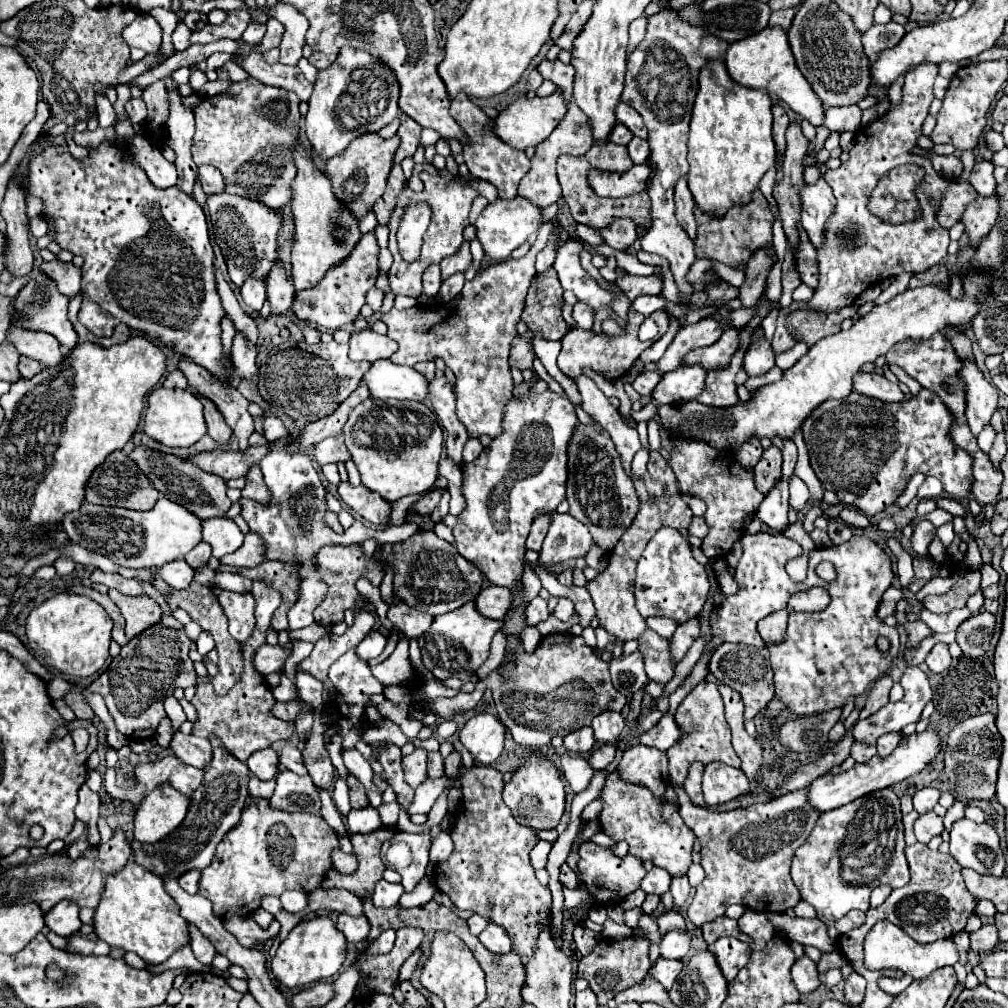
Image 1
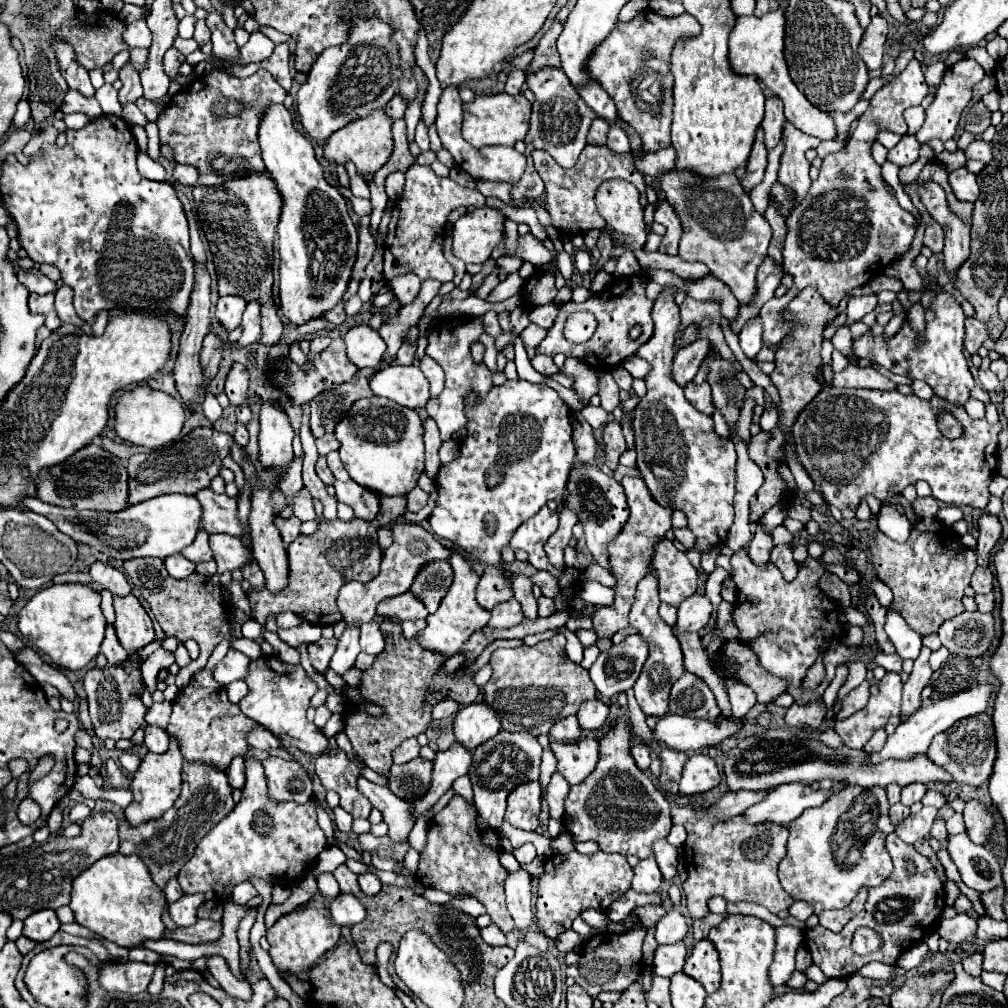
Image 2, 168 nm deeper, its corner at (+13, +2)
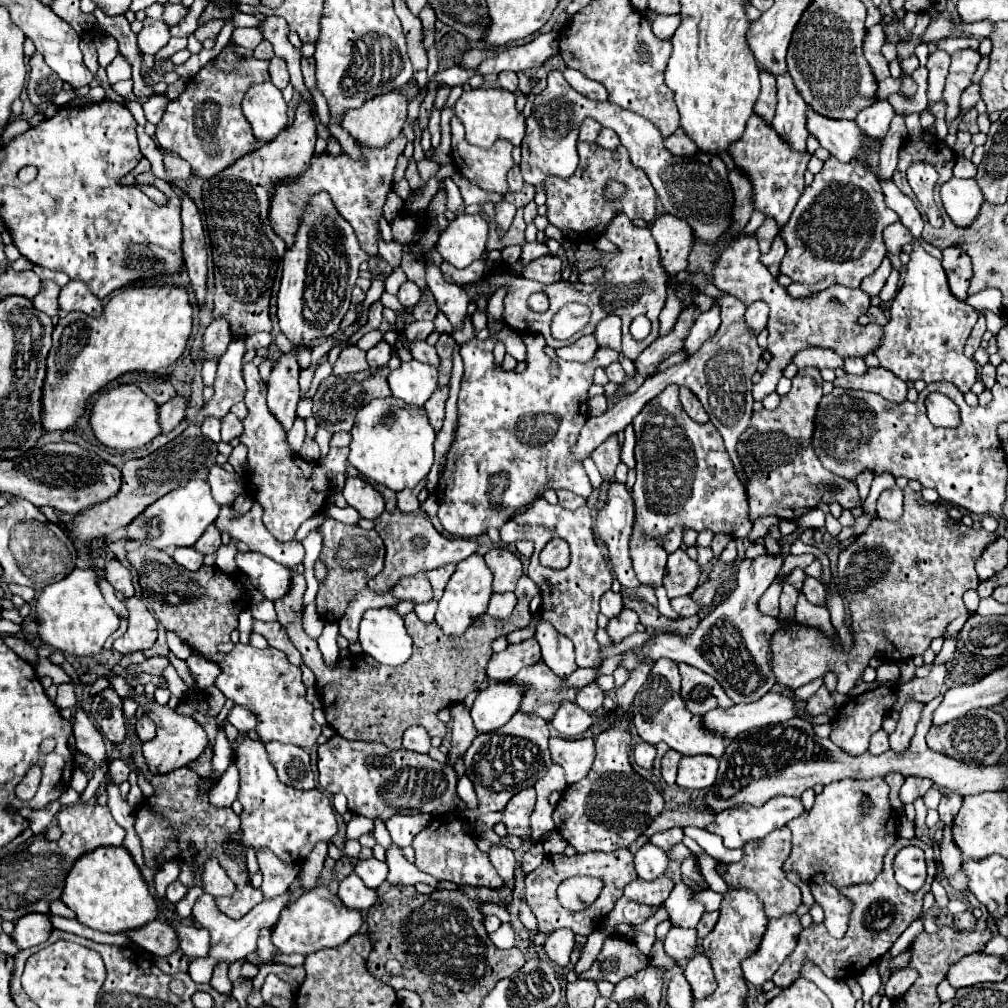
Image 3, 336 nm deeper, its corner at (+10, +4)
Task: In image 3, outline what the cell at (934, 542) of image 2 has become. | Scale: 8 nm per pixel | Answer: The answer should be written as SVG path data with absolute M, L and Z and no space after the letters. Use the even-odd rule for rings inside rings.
M909 486L905 492L905 512L899 522L887 522L875 518L869 528L839 554L839 574L837 586L839 594L847 598L847 606L853 618L853 638L855 648L851 654L843 650L835 652L831 640L817 628L807 628L801 624L793 624L789 628L781 628L771 636L771 670L775 674L775 684L795 690L803 684L809 684L815 678L823 678L825 672L835 672L839 678L839 692L847 694L863 670L869 666L869 660L877 654L883 660L899 662L913 658L915 654L923 654L933 638L943 636L945 628L957 618L969 614L963 604L963 592L979 586L979 578L975 572L975 560L979 558L983 546L991 544L997 534L987 530L967 528L963 522L955 522L947 514L947 506L943 502L927 502L919 492L913 492Z

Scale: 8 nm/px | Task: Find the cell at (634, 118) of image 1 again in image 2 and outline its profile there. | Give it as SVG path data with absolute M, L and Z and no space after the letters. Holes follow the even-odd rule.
M592 80L592 84L584 84L584 88L578 88L580 98L586 100L586 104L600 116L606 120L616 120L618 112L614 108L612 98L604 92L604 88L600 88L600 84L596 80Z

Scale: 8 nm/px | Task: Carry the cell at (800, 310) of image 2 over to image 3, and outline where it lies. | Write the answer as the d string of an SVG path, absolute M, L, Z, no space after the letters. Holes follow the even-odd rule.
M801 368L797 370L793 378L793 386L789 394L781 396L781 402L775 410L761 410L753 412L751 416L751 426L745 430L743 438L739 438L739 456L743 458L743 466L747 474L751 474L751 482L747 486L747 496L749 496L749 516L751 520L763 518L763 516L779 516L785 520L797 520L811 508L815 508L821 500L823 502L839 502L843 508L853 510L855 506L861 504L857 486L855 482L847 482L845 478L835 476L827 472L819 458L815 458L815 452L811 450L811 430L813 430L813 420L815 420L815 410L817 404L823 396L823 378L819 368Z

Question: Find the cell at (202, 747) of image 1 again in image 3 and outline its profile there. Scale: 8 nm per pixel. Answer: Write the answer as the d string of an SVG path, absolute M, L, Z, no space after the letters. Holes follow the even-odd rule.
M145 714L141 716L141 720L137 720L137 736L141 738L141 742L149 742L151 738L155 738L155 722L151 718L147 718Z

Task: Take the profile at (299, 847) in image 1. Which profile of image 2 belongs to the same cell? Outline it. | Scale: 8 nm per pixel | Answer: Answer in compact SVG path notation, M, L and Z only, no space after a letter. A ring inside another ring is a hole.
M244 758L244 762L246 784L240 804L196 844L194 856L178 874L178 882L186 894L200 892L206 900L214 900L224 894L224 888L230 892L234 884L248 880L248 876L258 876L278 886L290 886L326 848L324 832L316 822L316 804L312 800L306 804L274 802L268 796L262 762L258 758Z

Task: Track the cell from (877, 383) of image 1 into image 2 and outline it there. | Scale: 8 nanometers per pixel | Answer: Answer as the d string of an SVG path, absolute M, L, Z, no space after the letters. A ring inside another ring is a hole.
M850 364L840 374L834 374L832 386L836 388L868 388L868 390L896 390L896 382L880 374L876 368L860 368L856 364Z

